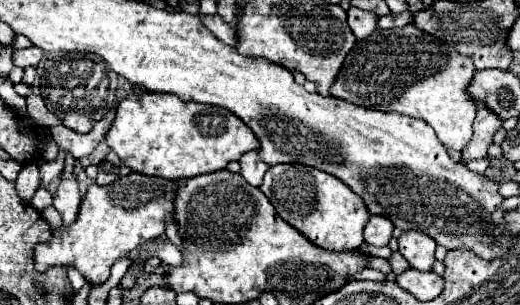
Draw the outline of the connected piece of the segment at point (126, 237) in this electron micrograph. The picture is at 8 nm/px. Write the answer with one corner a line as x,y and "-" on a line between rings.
131,173
111,185
89,185
85,199
79,205
79,215
69,227
53,231
53,237
45,243
37,243
33,249
35,269
45,273
47,267
63,265
77,267
77,271
91,285
103,285
109,277
111,265
121,253
129,253
145,243
159,239
165,233
165,215
173,215
177,183
155,179
139,173

